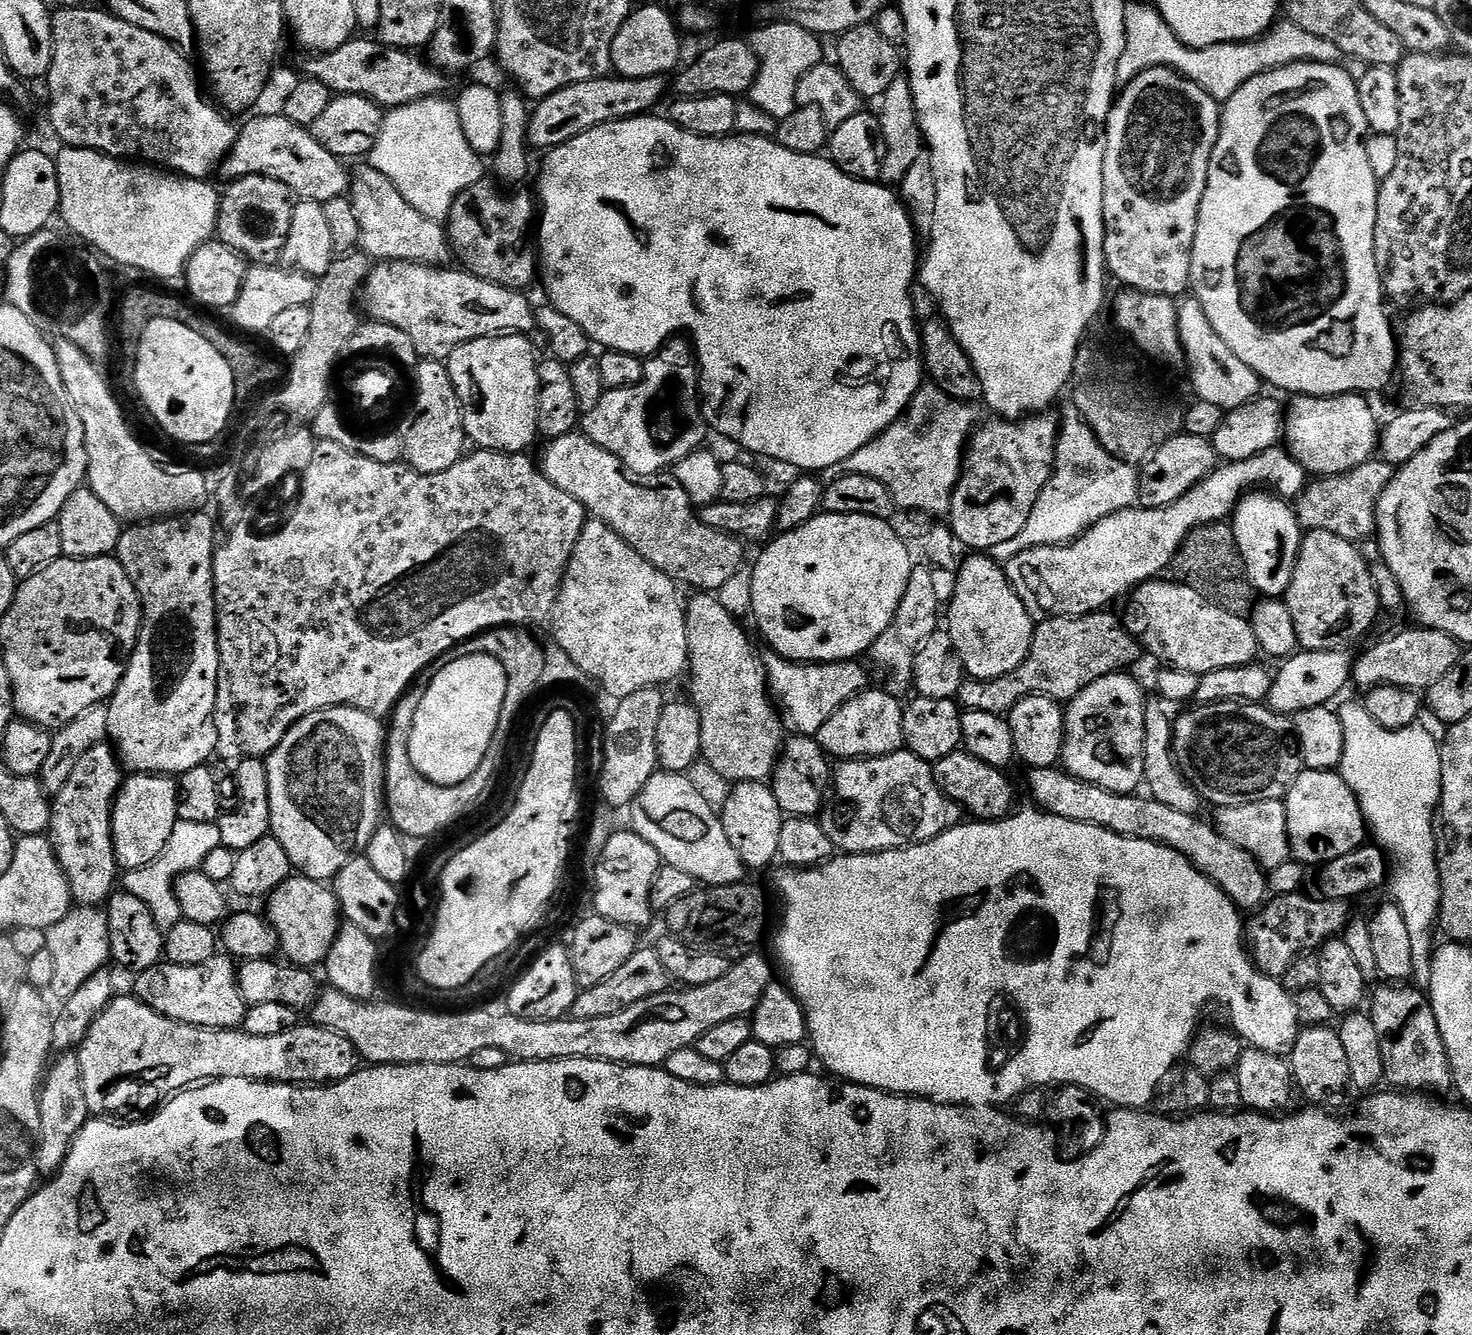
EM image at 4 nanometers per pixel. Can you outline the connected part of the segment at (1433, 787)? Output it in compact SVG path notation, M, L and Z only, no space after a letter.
M1363 703L1348 704L1339 709L1344 722L1344 749L1342 762L1338 769L1340 776L1350 786L1360 803L1367 831L1376 835L1375 843L1383 848L1390 861L1390 888L1394 903L1402 910L1406 924L1410 929L1410 946L1414 950L1414 970L1412 980L1417 985L1427 986L1432 973L1434 955L1431 928L1437 927L1440 919L1440 865L1436 854L1436 832L1432 829L1432 819L1437 819L1440 807L1440 792L1444 788L1442 758L1440 757L1441 741L1436 740L1421 726L1386 730L1370 718Z

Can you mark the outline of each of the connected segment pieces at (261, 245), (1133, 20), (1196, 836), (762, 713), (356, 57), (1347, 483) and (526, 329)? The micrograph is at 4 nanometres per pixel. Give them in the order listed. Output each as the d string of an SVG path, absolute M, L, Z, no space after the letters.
M244 176L240 180L231 181L227 186L228 193L226 191L223 193L220 217L216 220L219 243L230 246L253 265L279 265L284 255L286 238L290 234L294 207L292 192L282 182L269 176Z
M1129 3L1126 10L1128 37L1126 50L1116 71L1117 81L1126 85L1151 68L1175 68L1177 72L1183 72L1186 78L1198 82L1198 86L1202 86L1215 100L1227 102L1239 88L1250 82L1250 78L1258 78L1258 74L1266 74L1270 70L1291 64L1340 64L1345 59L1344 52L1334 42L1320 38L1318 34L1310 34L1287 18L1273 24L1256 40L1246 40L1238 44L1189 46L1183 39L1180 41L1176 37L1176 32L1177 29L1168 24L1151 3Z
M1029 767L1028 788L1039 807L1050 816L1066 818L1070 822L1093 824L1110 830L1119 836L1135 840L1149 840L1165 844L1182 854L1204 876L1210 877L1218 887L1232 899L1232 903L1244 914L1255 914L1268 903L1268 877L1246 850L1234 846L1234 842L1222 835L1211 823L1200 820L1199 815L1182 814L1163 802L1153 800L1151 795L1111 792L1102 786L1094 786L1085 780L1070 775L1068 771L1054 768Z
M697 591L692 601L687 601L688 613L688 654L690 657L690 676L692 672L691 703L700 711L702 722L703 759L720 776L731 782L742 780L767 781L776 769L780 750L784 747L786 728L782 723L781 713L770 695L768 670L765 657L760 657L758 649L752 645L750 637L737 617L722 606L716 594Z
M353 38L338 50L313 55L304 64L309 77L326 82L333 93L346 96L364 96L385 110L401 108L415 100L439 97L448 88L449 77L432 67L427 59L419 60L417 53L402 48L389 48L383 43Z
M1373 458L1346 474L1313 479L1294 504L1301 529L1330 530L1330 534L1353 542L1368 540L1376 531L1376 507L1393 475L1393 465Z
M390 260L387 262L380 262L373 267L369 272L367 280L364 281L362 289L362 304L368 307L369 317L372 320L381 320L390 326L398 326L398 330L406 330L410 334L410 338L414 342L414 346L420 351L421 357L430 360L443 361L450 353L453 352L458 346L462 346L466 342L470 342L474 338L482 338L483 336L498 336L501 334L532 334L537 331L536 327L536 313L537 309L532 308L530 301L524 297L523 291L515 288L503 288L489 280L478 278L472 272L461 270L459 267L452 268L453 266L433 266L431 264L415 264L414 262L402 262L401 260Z

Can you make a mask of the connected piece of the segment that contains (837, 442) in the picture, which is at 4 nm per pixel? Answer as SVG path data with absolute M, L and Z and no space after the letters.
M645 114L635 116L629 120L615 120L609 124L596 125L588 132L580 133L577 137L570 138L565 144L558 145L547 153L544 160L544 173L540 176L540 196L539 203L542 205L542 215L538 220L538 256L542 261L542 280L548 287L548 296L551 307L562 310L566 318L574 318L582 330L592 339L593 345L604 350L613 352L625 352L634 354L641 358L651 358L661 351L660 348L675 332L680 332L685 328L692 332L696 339L696 352L700 355L700 364L704 367L704 392L702 388L702 411L707 423L713 429L716 428L724 436L729 436L732 440L737 440L748 452L753 452L756 456L769 456L772 460L781 460L784 464L789 464L792 468L800 468L804 474L821 474L827 468L843 465L845 460L850 459L862 446L866 446L874 438L878 438L893 424L899 416L903 416L908 410L908 405L916 396L922 381L926 376L924 358L920 346L922 335L921 325L916 324L916 304L912 301L912 279L918 276L918 260L916 264L916 239L918 233L916 225L912 223L908 209L904 207L904 201L900 199L895 191L892 192L887 183L873 182L870 180L859 180L850 174L846 174L839 166L832 163L831 159L823 155L802 154L790 150L786 146L779 144L771 135L768 136L699 136L693 132L688 132L684 128L679 128L671 118L664 120L660 114Z

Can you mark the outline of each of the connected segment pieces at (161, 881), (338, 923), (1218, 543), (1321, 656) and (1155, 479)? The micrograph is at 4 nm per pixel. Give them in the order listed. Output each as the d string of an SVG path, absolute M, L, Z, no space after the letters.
M179 819L176 821L176 829L168 843L168 849L152 864L145 868L134 868L123 877L123 891L142 898L150 910L156 916L158 926L162 930L173 928L182 919L174 881L183 872L194 872L203 869L206 856L212 850L218 850L222 846L222 834L219 823L207 824L206 822L186 822Z
M293 874L273 890L266 904L266 919L278 934L283 955L288 955L287 959L298 968L312 970L323 965L342 927L342 913L335 891L327 883Z
M1221 522L1195 528L1184 540L1174 564L1177 569L1180 567L1180 572L1184 575L1181 576L1183 583L1198 589L1228 612L1251 613L1254 607L1254 589L1248 581L1248 572L1244 569L1244 559L1238 550L1231 523Z
M1297 651L1287 657L1280 668L1280 673L1275 673L1272 689L1268 691L1266 701L1268 707L1275 712L1295 714L1302 710L1311 708L1322 708L1331 705L1332 699L1343 690L1349 687L1352 670L1354 667L1353 657L1348 657L1347 651L1338 652L1306 652Z
M1187 434L1172 436L1165 444L1160 445L1139 469L1140 499L1139 503L1146 508L1165 508L1178 498L1182 498L1191 488L1198 486L1218 467L1218 457L1211 439L1198 438Z

